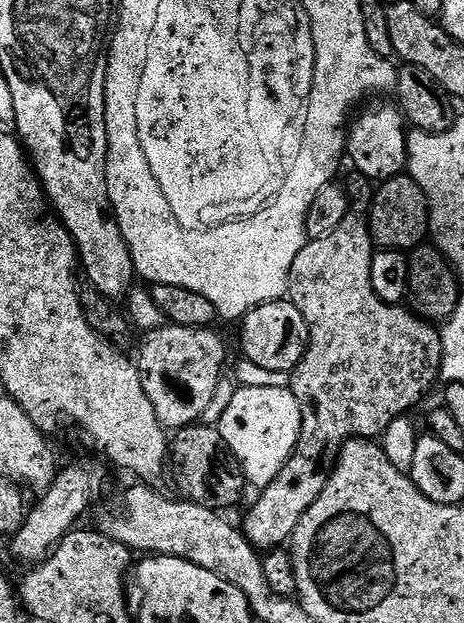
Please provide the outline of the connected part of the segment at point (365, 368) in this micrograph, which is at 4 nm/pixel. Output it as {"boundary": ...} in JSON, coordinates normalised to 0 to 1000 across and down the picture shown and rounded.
{"boundary":[[[759,276],[754,283],[756,286],[744,291],[744,302],[756,321],[756,340],[744,345],[744,352],[735,352],[733,361],[722,369],[709,371],[709,377],[664,385],[662,395],[649,403],[649,409],[640,409],[640,416],[631,416],[631,429],[623,435],[623,461],[619,462],[623,482],[640,493],[640,499],[649,499],[649,506],[666,525],[666,544],[662,546],[657,570],[649,576],[649,583],[640,583],[640,589],[623,602],[623,623],[638,636],[640,647],[647,648],[649,689],[638,717],[623,730],[621,740],[606,750],[603,761],[588,770],[588,775],[580,775],[575,782],[565,785],[556,793],[558,799],[550,804],[550,812],[534,820],[532,831],[519,836],[524,857],[537,865],[537,872],[560,884],[599,883],[625,870],[640,839],[649,839],[649,827],[657,827],[657,820],[666,820],[666,814],[675,814],[675,807],[688,799],[692,788],[700,788],[700,775],[709,775],[713,758],[722,754],[722,740],[728,737],[735,717],[746,708],[756,708],[763,701],[821,703],[825,693],[851,673],[886,663],[884,657],[935,621],[938,610],[944,613],[950,605],[955,543],[948,530],[931,517],[914,515],[901,502],[884,494],[869,490],[841,490],[821,480],[813,480],[813,467],[804,467],[804,448],[795,448],[795,429],[804,429],[804,409],[813,395],[800,384],[800,356],[793,342],[800,324],[808,319],[810,299],[795,286],[782,284],[776,278]]]}

